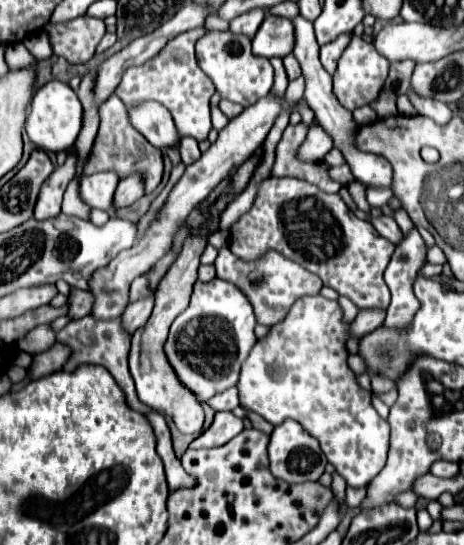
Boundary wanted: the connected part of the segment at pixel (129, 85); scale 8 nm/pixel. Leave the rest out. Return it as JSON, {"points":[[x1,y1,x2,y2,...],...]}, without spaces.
{"points":[[208,28,188,30,178,38,172,38,154,58,144,62,142,66,132,66,124,72,122,82,116,88,118,98,124,104,134,104,140,100,156,100,168,108,174,118,176,130,182,136,194,136,196,140,206,140,212,128,210,122,210,96,214,94,212,80,202,72,194,56,196,40]]}

